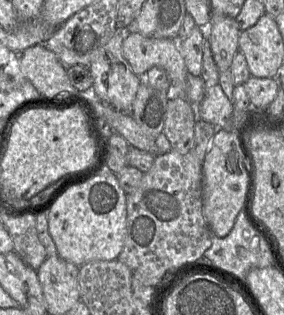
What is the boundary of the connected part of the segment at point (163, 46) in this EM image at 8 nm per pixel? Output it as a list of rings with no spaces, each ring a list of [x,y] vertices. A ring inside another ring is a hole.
[[[125,33],[122,52],[133,73],[143,78],[152,67],[165,70],[171,84],[171,94],[186,99],[188,70],[180,53],[177,40],[156,39],[140,33]]]

